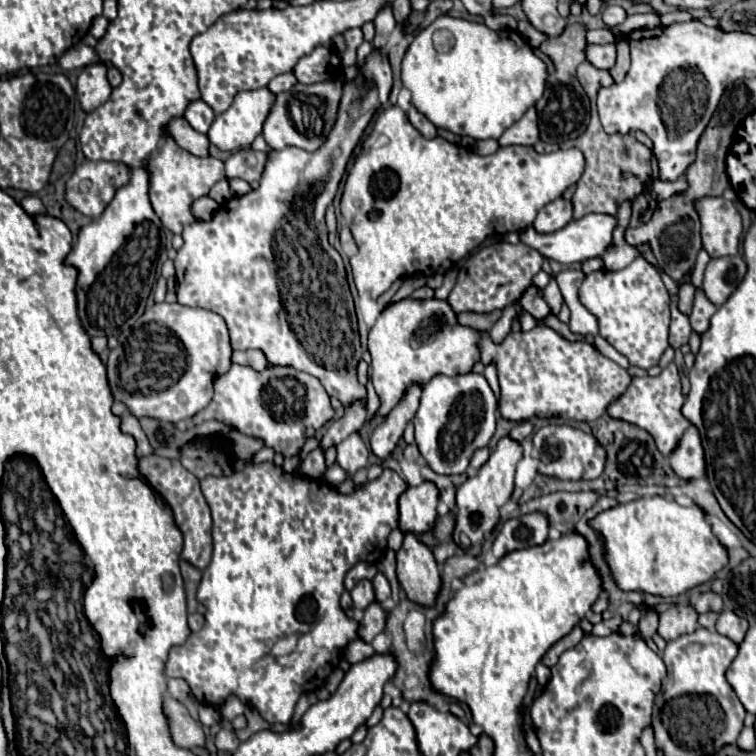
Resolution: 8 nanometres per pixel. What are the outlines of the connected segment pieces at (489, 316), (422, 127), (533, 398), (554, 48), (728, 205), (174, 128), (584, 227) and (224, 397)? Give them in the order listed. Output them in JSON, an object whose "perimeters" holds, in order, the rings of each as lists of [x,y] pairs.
{"perimeters":[[[[495,309],[491,313],[471,313],[471,311],[465,311],[465,313],[459,313],[457,319],[461,321],[461,325],[473,325],[475,329],[481,329],[481,331],[489,331],[493,327],[493,323],[499,319],[502,315],[502,310]]],[[[411,107],[411,109],[407,111],[407,115],[409,115],[409,121],[413,123],[413,127],[415,127],[423,137],[429,137],[429,139],[437,137],[437,127],[435,127],[421,111],[417,111],[415,107]]],[[[537,325],[531,331],[509,333],[501,343],[493,343],[489,337],[481,339],[481,363],[495,365],[501,385],[499,397],[499,413],[509,421],[527,421],[531,417],[547,419],[547,417],[561,417],[573,421],[595,421],[599,419],[607,405],[615,401],[621,393],[625,393],[631,377],[629,373],[613,363],[611,359],[603,357],[591,343],[585,341],[569,341],[555,329],[547,325]]],[[[575,23],[567,25],[561,35],[549,37],[541,43],[541,51],[555,63],[555,73],[549,77],[549,87],[543,93],[543,97],[537,101],[537,113],[539,113],[539,131],[541,139],[547,143],[563,143],[567,139],[579,137],[589,123],[589,103],[583,89],[579,89],[575,79],[575,69],[581,61],[585,61],[585,27]]],[[[707,197],[697,203],[701,217],[701,237],[703,245],[711,257],[737,255],[739,237],[743,233],[741,215],[731,201],[723,197]]],[[[173,119],[169,123],[169,131],[177,145],[189,151],[195,157],[209,157],[209,139],[203,133],[197,133],[185,119]]],[[[589,213],[589,215],[585,215],[585,217],[577,219],[577,221],[571,221],[563,229],[559,229],[555,233],[547,233],[547,235],[539,235],[539,233],[535,233],[533,227],[527,227],[527,229],[521,231],[521,241],[525,245],[537,249],[547,259],[555,259],[559,263],[583,263],[587,259],[601,257],[607,251],[607,247],[613,241],[615,227],[617,227],[617,217],[615,215]]],[[[231,365],[227,373],[215,379],[211,403],[191,421],[193,425],[213,419],[223,421],[247,437],[261,439],[265,447],[271,447],[275,453],[281,453],[285,459],[289,459],[299,455],[303,443],[333,417],[335,411],[331,407],[331,399],[317,377],[293,367],[269,365],[265,371],[253,371],[243,365]]]]}

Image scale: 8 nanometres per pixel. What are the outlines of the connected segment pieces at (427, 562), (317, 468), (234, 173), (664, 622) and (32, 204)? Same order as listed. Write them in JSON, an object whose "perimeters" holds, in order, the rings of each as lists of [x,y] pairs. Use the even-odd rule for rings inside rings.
{"perimeters":[[[[405,535],[403,547],[397,551],[397,579],[407,599],[421,607],[435,607],[441,591],[441,573],[429,547],[415,535]]],[[[315,449],[307,455],[307,459],[301,463],[301,473],[309,475],[309,477],[321,477],[325,471],[325,459],[323,459],[323,451]]],[[[243,149],[237,153],[231,153],[229,159],[225,161],[225,173],[227,177],[239,177],[245,181],[255,181],[261,179],[263,167],[265,167],[265,157],[267,153],[259,153],[253,149]]],[[[689,603],[671,605],[667,611],[659,615],[659,629],[657,633],[665,641],[673,641],[685,633],[693,633],[697,629],[697,613]]],[[[25,197],[25,199],[21,201],[21,207],[23,207],[25,213],[31,215],[31,217],[45,213],[45,207],[43,207],[43,203],[41,203],[37,197]]]]}

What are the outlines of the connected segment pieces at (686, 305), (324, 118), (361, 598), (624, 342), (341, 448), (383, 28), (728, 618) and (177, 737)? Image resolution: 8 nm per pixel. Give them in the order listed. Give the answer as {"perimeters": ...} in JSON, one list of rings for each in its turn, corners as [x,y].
{"perimeters":[[[[681,283],[681,287],[679,287],[679,311],[683,315],[689,315],[693,311],[693,297],[695,297],[693,283]]],[[[325,81],[325,83],[313,83],[313,85],[297,83],[293,89],[289,89],[289,93],[279,93],[263,125],[263,137],[267,145],[271,149],[283,149],[293,145],[305,151],[317,151],[325,143],[329,131],[337,121],[341,95],[343,95],[341,81]]],[[[359,581],[355,585],[355,589],[351,591],[351,597],[353,597],[353,605],[357,609],[367,609],[375,601],[375,589],[373,589],[371,581]]],[[[635,259],[621,271],[595,271],[585,277],[579,287],[581,303],[597,317],[599,333],[619,353],[623,353],[631,365],[649,369],[657,365],[661,353],[669,347],[669,293],[661,281],[659,271],[643,259]]],[[[351,433],[345,441],[341,441],[341,445],[337,445],[337,463],[345,469],[349,477],[353,477],[355,471],[367,467],[367,457],[369,451],[363,445],[359,433]]],[[[389,5],[381,7],[377,17],[375,17],[375,31],[377,31],[377,35],[373,39],[373,49],[383,49],[387,45],[387,39],[389,39],[391,31],[395,27],[397,27],[397,23],[395,23],[395,17],[391,13],[391,7]]],[[[725,609],[721,611],[719,615],[719,621],[717,621],[717,631],[721,635],[727,635],[729,639],[733,639],[735,643],[741,643],[745,633],[749,629],[749,623],[743,619],[743,617],[737,617],[733,611]]],[[[169,695],[163,697],[163,713],[167,717],[167,727],[171,739],[181,749],[201,747],[205,743],[205,733],[197,721],[191,719],[187,707],[179,701],[173,701]]]]}

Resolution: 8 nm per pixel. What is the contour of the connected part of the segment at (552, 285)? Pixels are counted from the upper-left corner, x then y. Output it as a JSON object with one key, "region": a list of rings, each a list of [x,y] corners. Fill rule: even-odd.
{"region":[[[551,279],[551,281],[549,281],[549,285],[543,289],[543,295],[545,295],[545,301],[549,303],[549,307],[551,307],[553,315],[557,315],[557,313],[559,313],[561,303],[563,303],[563,297],[561,297],[561,293],[559,293],[559,287],[557,287],[555,279]]]}

